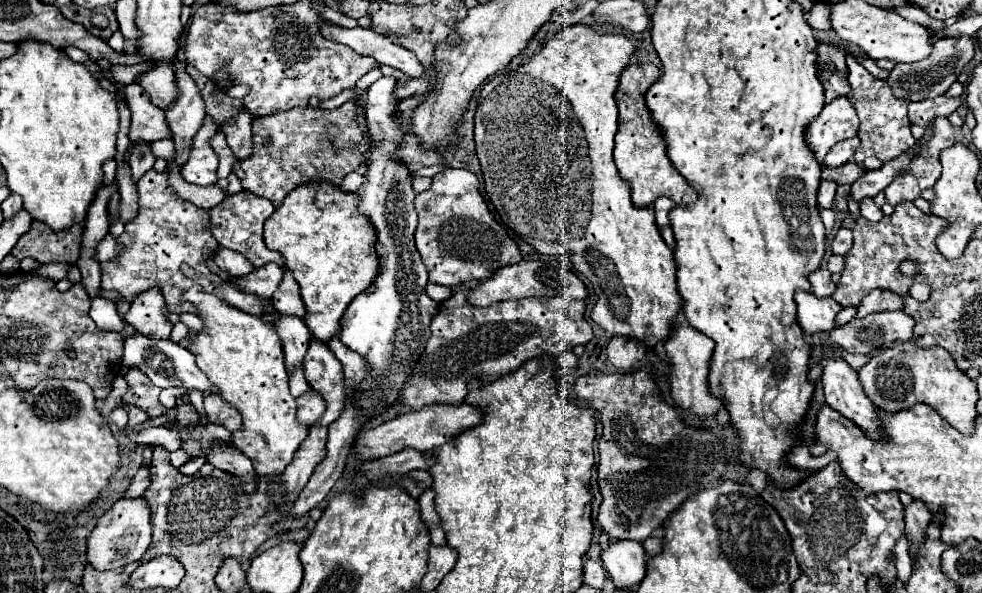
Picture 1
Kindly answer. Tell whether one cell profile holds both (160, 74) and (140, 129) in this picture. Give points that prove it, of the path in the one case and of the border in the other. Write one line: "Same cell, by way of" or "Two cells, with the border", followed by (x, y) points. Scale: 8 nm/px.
Two cells, with the border (135, 83), (138, 83), (138, 86), (142, 87), (142, 90), (149, 96), (151, 103), (154, 103), (157, 107), (160, 107), (162, 110), (165, 110)

